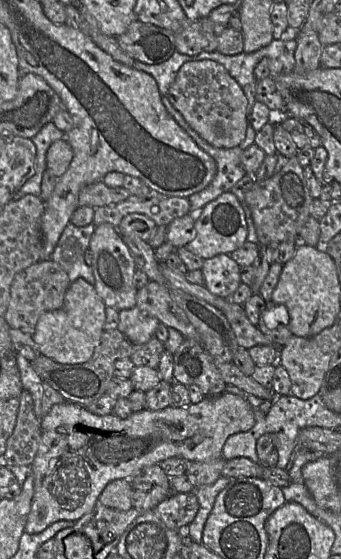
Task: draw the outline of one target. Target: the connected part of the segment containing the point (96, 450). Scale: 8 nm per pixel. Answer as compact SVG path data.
M228 392L205 397L201 402L185 407L144 409L133 412L128 418L120 418L114 413L95 415L85 407L68 401L56 404L41 418L41 440L30 468L34 476L34 494L24 531L38 534L60 520L76 522L94 509L101 492L109 482L130 479L143 467L160 464L171 457L181 457L189 462L206 462L221 458L227 439L234 434L249 431L254 424L254 408L249 401Z

